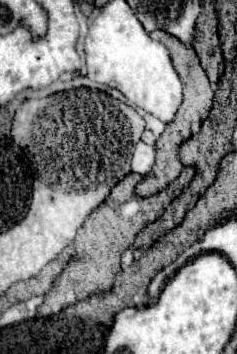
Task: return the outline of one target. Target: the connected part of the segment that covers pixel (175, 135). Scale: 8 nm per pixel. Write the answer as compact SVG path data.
M153 31L151 37L167 45L169 55L171 55L171 61L173 61L173 67L175 67L175 71L177 71L179 77L181 77L181 83L183 83L183 89L185 89L185 99L183 99L183 105L179 107L175 119L167 125L167 129L163 131L163 135L157 139L157 161L155 161L155 167L153 167L153 171L151 171L151 175L149 175L149 177L153 177L153 179L143 179L143 181L137 185L135 193L137 193L139 197L157 195L161 189L165 189L171 181L175 181L175 179L179 177L179 173L181 173L181 169L183 169L183 163L179 161L179 147L181 147L191 135L195 135L195 133L201 129L201 123L207 119L207 115L209 115L209 111L211 111L213 95L215 95L215 91L213 91L213 87L211 87L211 83L209 83L209 79L207 79L207 75L205 75L205 71L203 71L203 67L201 67L201 63L199 63L199 57L197 57L197 53L193 51L193 47L187 47L185 43L181 43L177 37L169 35L167 31Z

